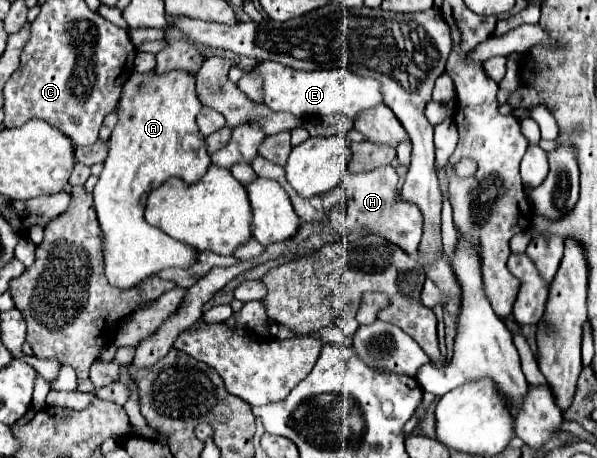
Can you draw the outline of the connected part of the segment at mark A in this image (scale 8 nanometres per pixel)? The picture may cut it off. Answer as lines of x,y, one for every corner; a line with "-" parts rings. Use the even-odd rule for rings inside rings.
134,72
122,88
120,102
114,110
118,114
118,124
110,136
110,150
104,162
104,170
94,186
94,206
104,240
104,274
114,288
134,288
146,278
156,276
164,268
190,268
198,264
198,250
150,226
142,214
142,200
146,200
150,192
160,188
164,182
168,182
170,178
180,178
186,184
196,184
210,166
210,156
204,146
204,134
200,134
196,124
196,116
202,110
202,106
194,90
194,82
194,76
184,72
172,72
164,76
158,76
154,72
-
142,84
148,84
148,90
138,90

